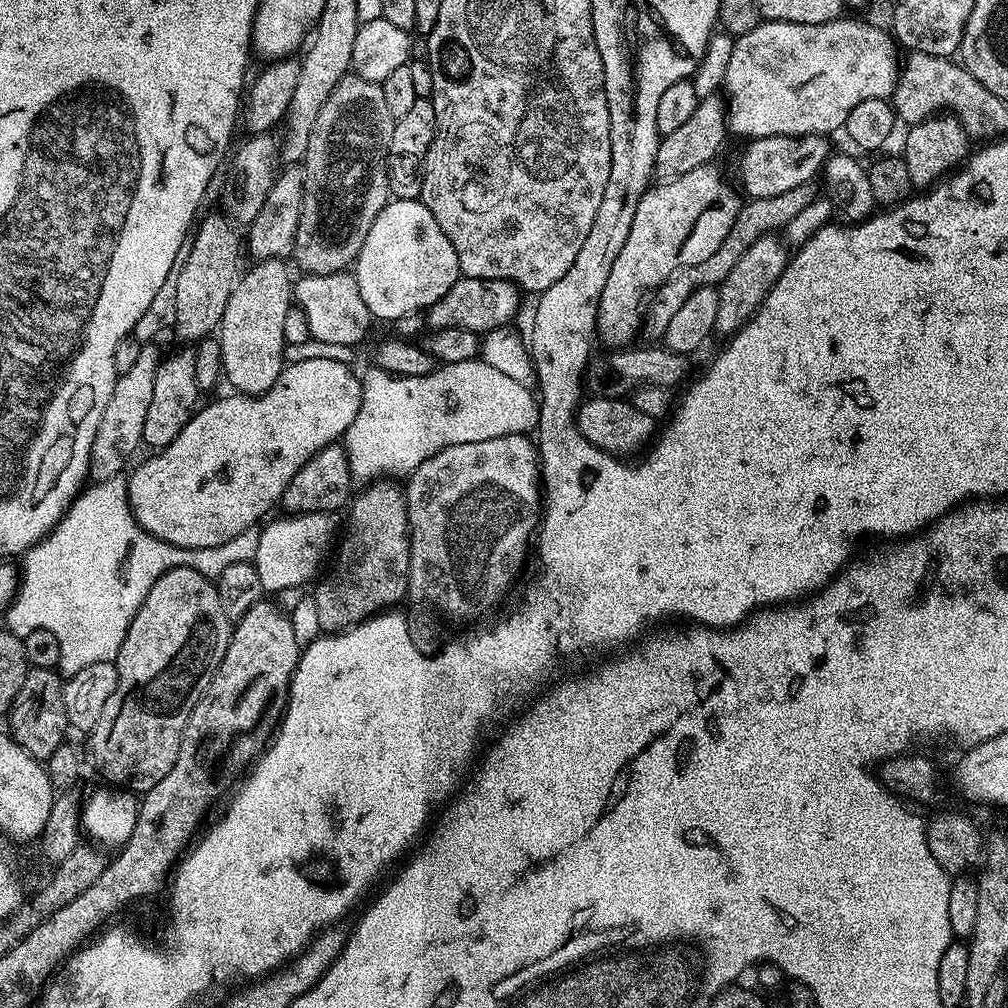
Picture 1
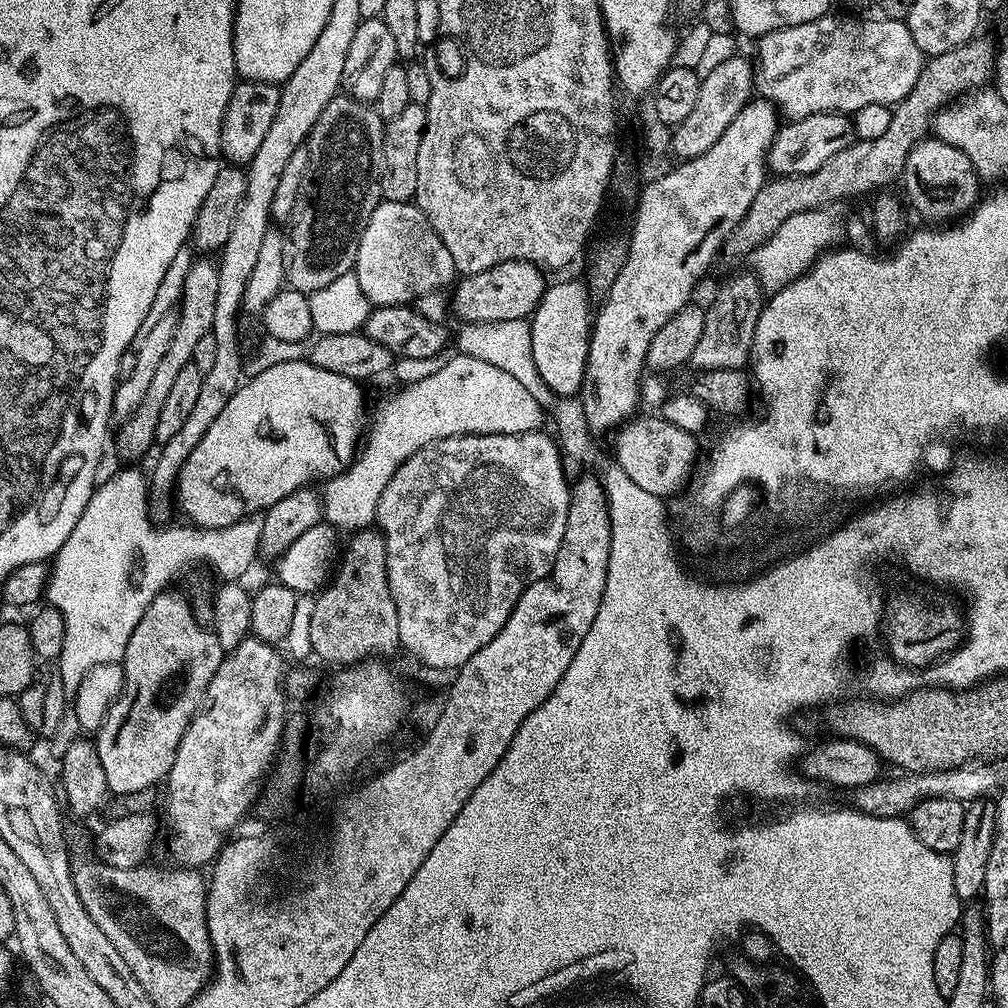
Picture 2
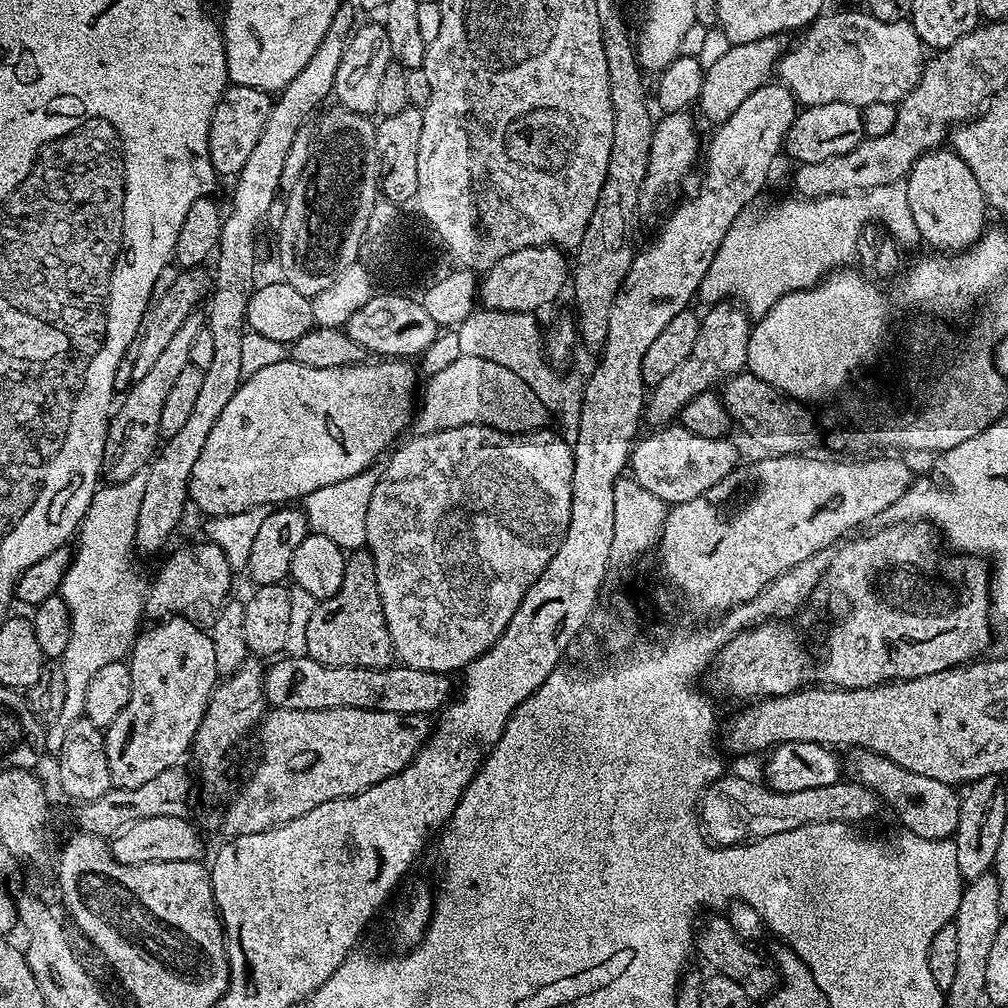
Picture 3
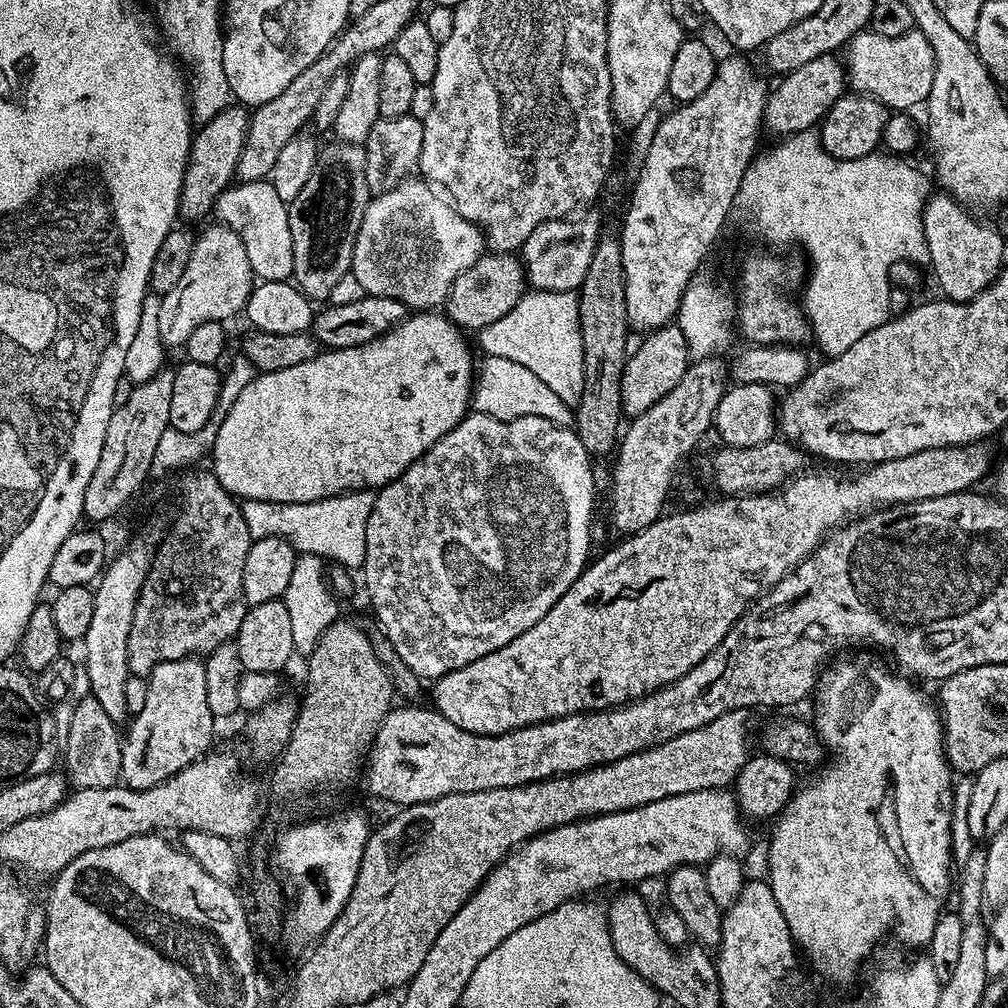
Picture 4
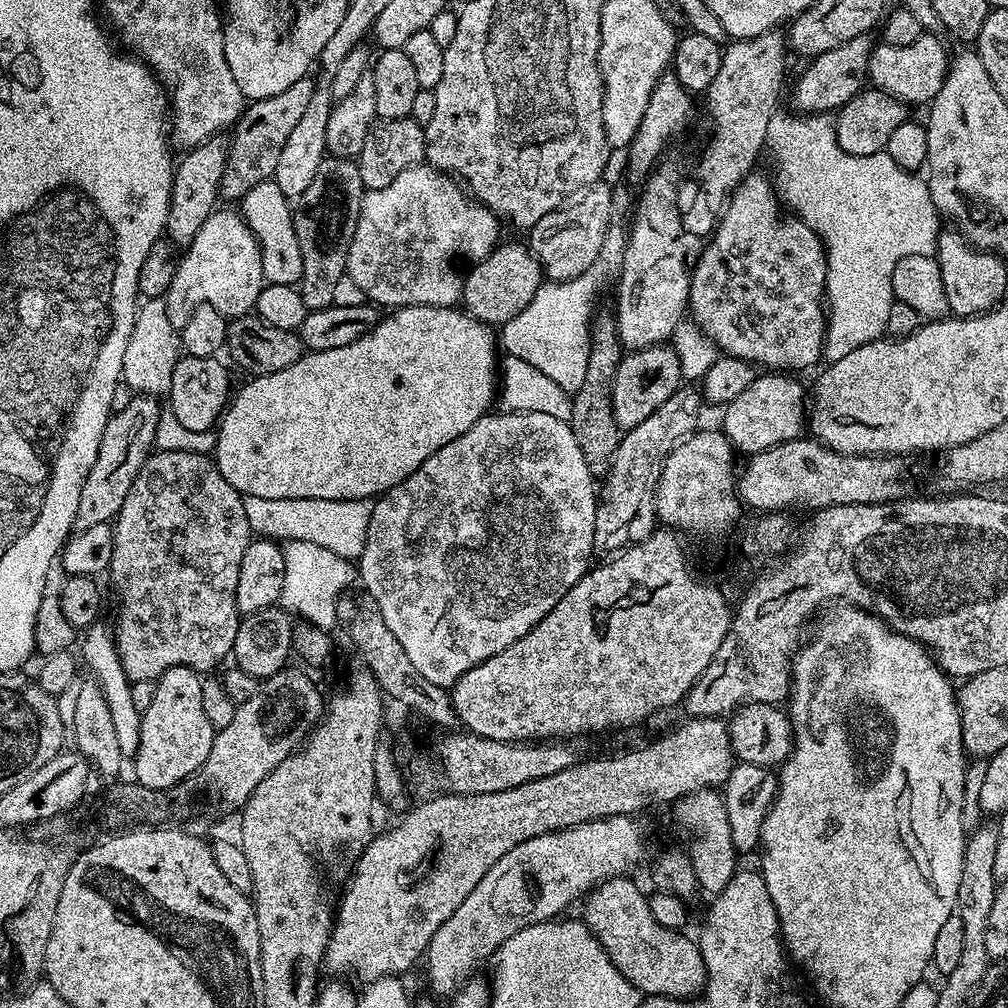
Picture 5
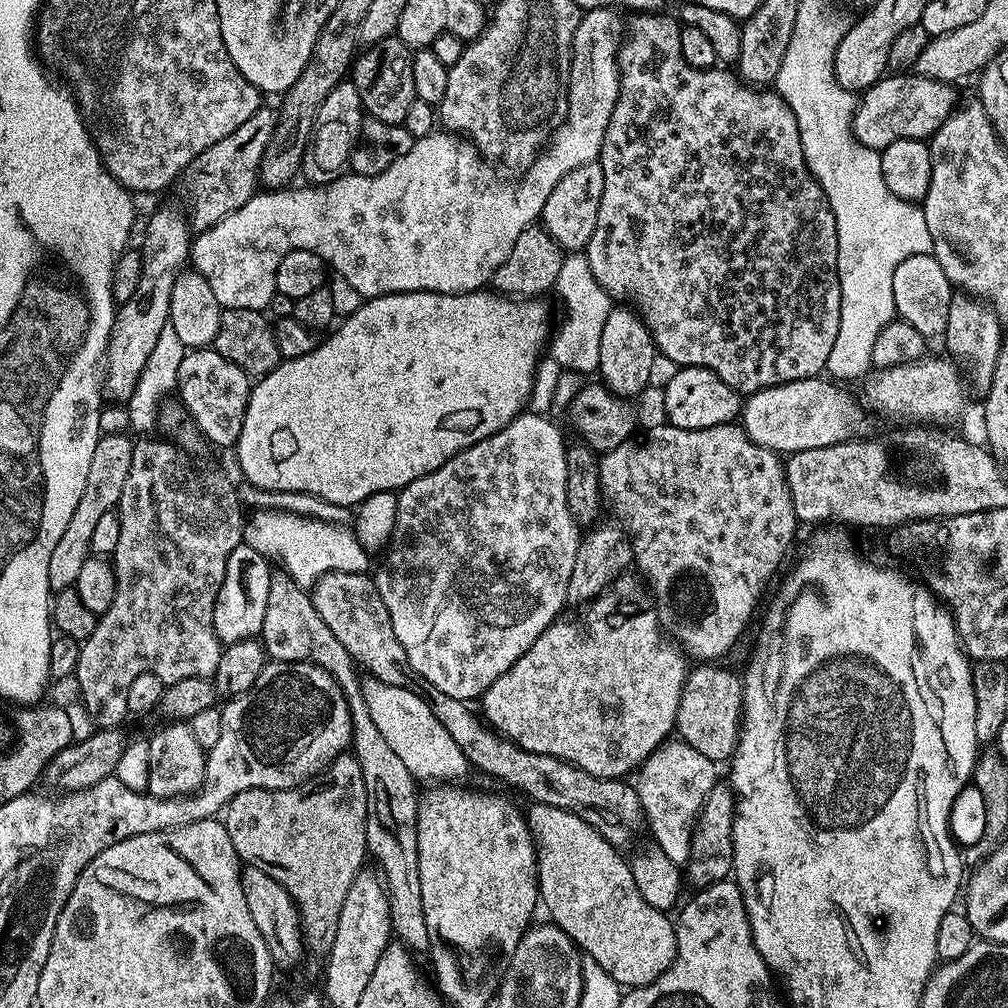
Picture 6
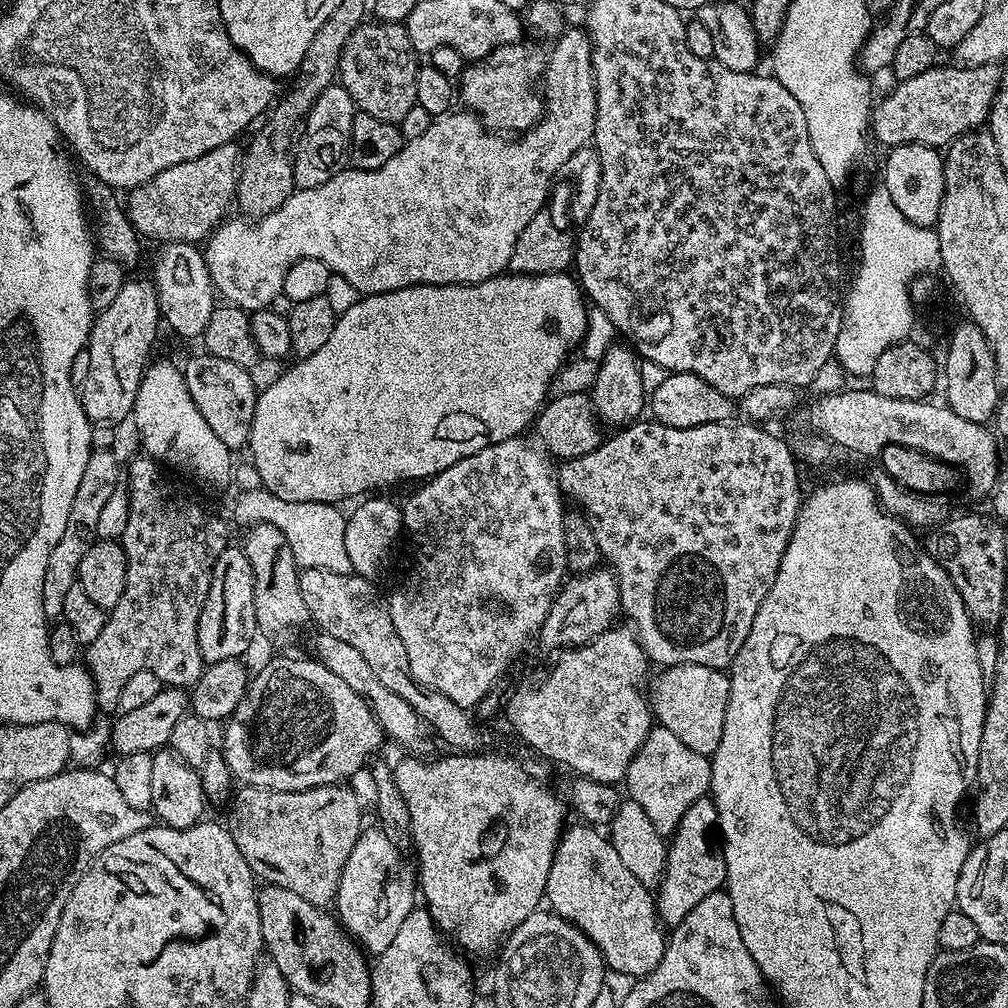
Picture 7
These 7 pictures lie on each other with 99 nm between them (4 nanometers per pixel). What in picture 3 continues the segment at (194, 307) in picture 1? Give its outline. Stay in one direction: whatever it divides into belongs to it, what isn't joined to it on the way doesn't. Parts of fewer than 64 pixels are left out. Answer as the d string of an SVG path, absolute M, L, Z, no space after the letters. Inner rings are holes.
M192 316L185 320L178 334L170 338L166 350L162 350L162 355L154 361L154 366L150 366L150 370L146 370L146 374L142 374L132 387L123 393L121 400L124 401L115 405L108 421L108 437L104 443L106 455L102 461L102 476L105 481L109 480L109 485L122 484L134 478L134 474L145 471L157 455L158 445L162 440L162 405L165 404L166 394L170 394L178 374L182 374L182 370L186 370L189 364L190 342L194 342L194 338L202 330L201 319L199 322L197 318Z

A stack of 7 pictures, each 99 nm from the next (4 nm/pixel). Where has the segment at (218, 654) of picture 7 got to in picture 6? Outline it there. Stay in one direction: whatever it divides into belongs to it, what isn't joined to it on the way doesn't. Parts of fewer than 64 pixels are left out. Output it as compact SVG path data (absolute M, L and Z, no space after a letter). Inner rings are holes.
M241 542L234 546L230 554L230 562L226 562L226 578L222 582L222 590L218 590L218 598L214 608L214 630L216 637L225 645L239 640L246 640L259 635L266 617L266 606L269 601L271 582L274 579L273 565L268 557L258 554L248 544Z

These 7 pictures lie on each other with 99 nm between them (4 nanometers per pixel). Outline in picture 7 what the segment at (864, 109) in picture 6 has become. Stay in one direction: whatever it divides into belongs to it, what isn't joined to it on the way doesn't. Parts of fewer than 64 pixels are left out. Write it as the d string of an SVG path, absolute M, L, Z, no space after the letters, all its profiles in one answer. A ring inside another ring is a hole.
M983 64L973 68L955 66L956 68L940 68L934 66L918 78L899 81L889 96L884 96L875 101L870 117L871 135L876 135L880 144L895 146L898 144L925 144L934 149L947 146L953 140L963 136L965 132L979 129L987 121L992 113L992 102L996 98L996 92L1000 88L1000 64Z

